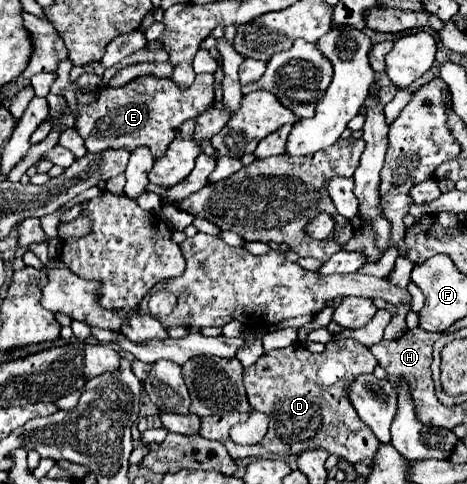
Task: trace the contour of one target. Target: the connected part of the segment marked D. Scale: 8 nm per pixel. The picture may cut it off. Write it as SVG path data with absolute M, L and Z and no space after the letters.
M342 339L326 345L324 353L310 353L304 345L294 343L284 349L264 353L252 369L244 369L244 387L250 407L270 417L266 437L256 447L238 447L230 441L228 431L232 425L246 421L248 415L219 417L211 414L200 419L200 435L226 445L232 459L244 457L284 457L300 455L310 449L324 449L330 455L338 455L350 463L360 459L372 459L380 441L374 433L356 417L356 409L348 401L348 385L362 373L374 373L376 357L358 341Z

